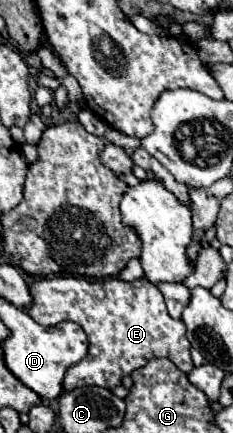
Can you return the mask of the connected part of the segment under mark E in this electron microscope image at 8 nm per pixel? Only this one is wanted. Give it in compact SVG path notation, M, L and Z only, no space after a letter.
M57 276L41 278L33 282L29 290L33 302L25 312L35 322L53 326L57 322L71 320L77 322L89 338L87 356L65 372L63 388L67 392L81 386L113 388L123 376L129 376L131 370L145 366L157 356L169 358L183 372L193 370L185 326L167 314L163 294L151 282L147 282L147 278L128 282L117 278L85 280Z

